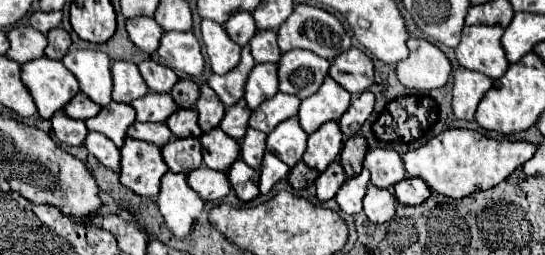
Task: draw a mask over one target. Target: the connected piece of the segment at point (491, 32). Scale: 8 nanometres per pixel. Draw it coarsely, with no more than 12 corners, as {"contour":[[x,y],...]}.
{"contour":[[470,25],[456,59],[500,79],[508,69],[502,27]]}

